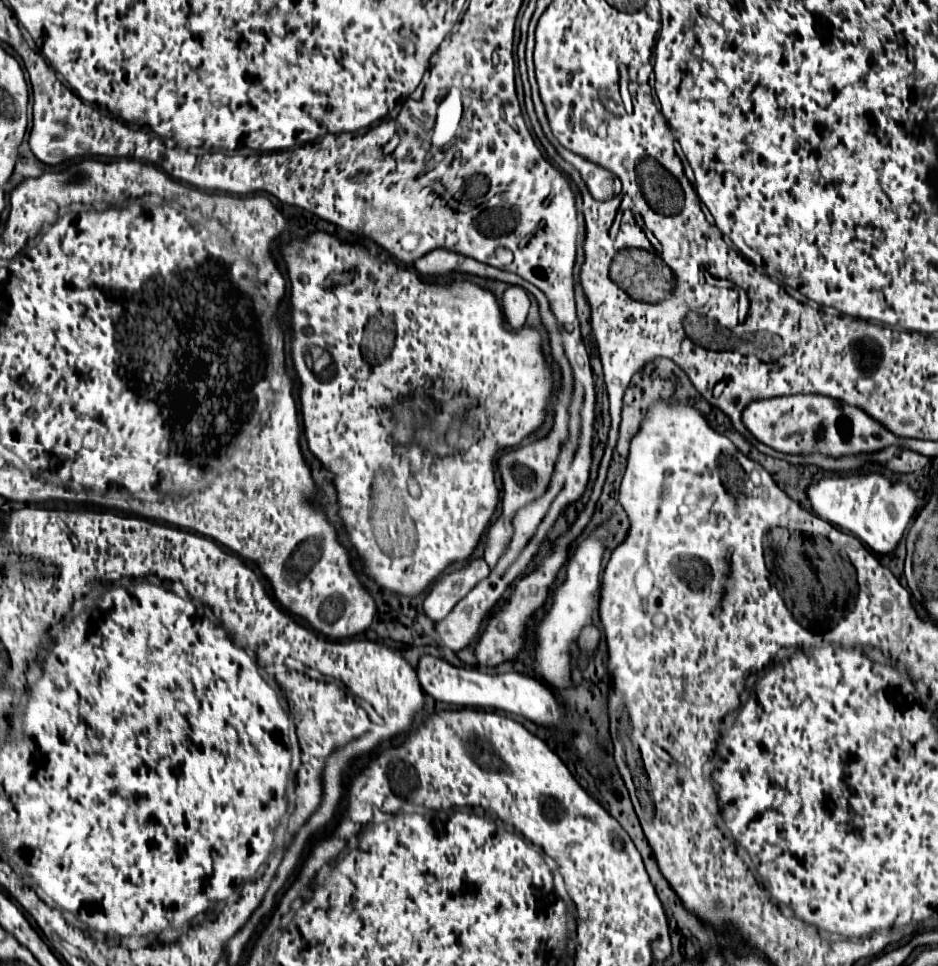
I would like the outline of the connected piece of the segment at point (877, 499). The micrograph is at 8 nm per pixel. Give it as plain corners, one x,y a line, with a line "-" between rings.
847,475
847,477
829,477
817,483
811,483
807,489
813,509
817,515
841,529
855,533
865,541
875,553
891,553
903,537
903,529
913,519
917,511
917,495
905,483
891,483
887,477
873,475

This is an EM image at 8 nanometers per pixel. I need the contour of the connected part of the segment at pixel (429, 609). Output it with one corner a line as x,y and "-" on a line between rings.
475,559
469,561
461,571
453,571
451,575
443,575
433,589
429,591
423,609
425,615
429,619
433,619
435,623
441,621
443,617
447,617
447,613
451,613
453,605
459,603
483,577
487,577
489,567
485,563
485,559

